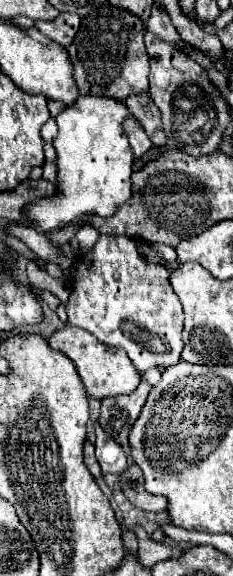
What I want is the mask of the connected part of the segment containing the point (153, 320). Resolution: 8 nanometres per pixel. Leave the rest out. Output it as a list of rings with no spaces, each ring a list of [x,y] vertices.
[[[101,236],[97,244],[75,258],[75,274],[71,278],[71,294],[67,316],[69,324],[91,332],[97,340],[107,346],[123,348],[139,372],[149,368],[165,370],[181,360],[183,352],[183,308],[173,288],[169,286],[169,270],[161,264],[147,262],[135,246],[133,238],[127,236]]]

